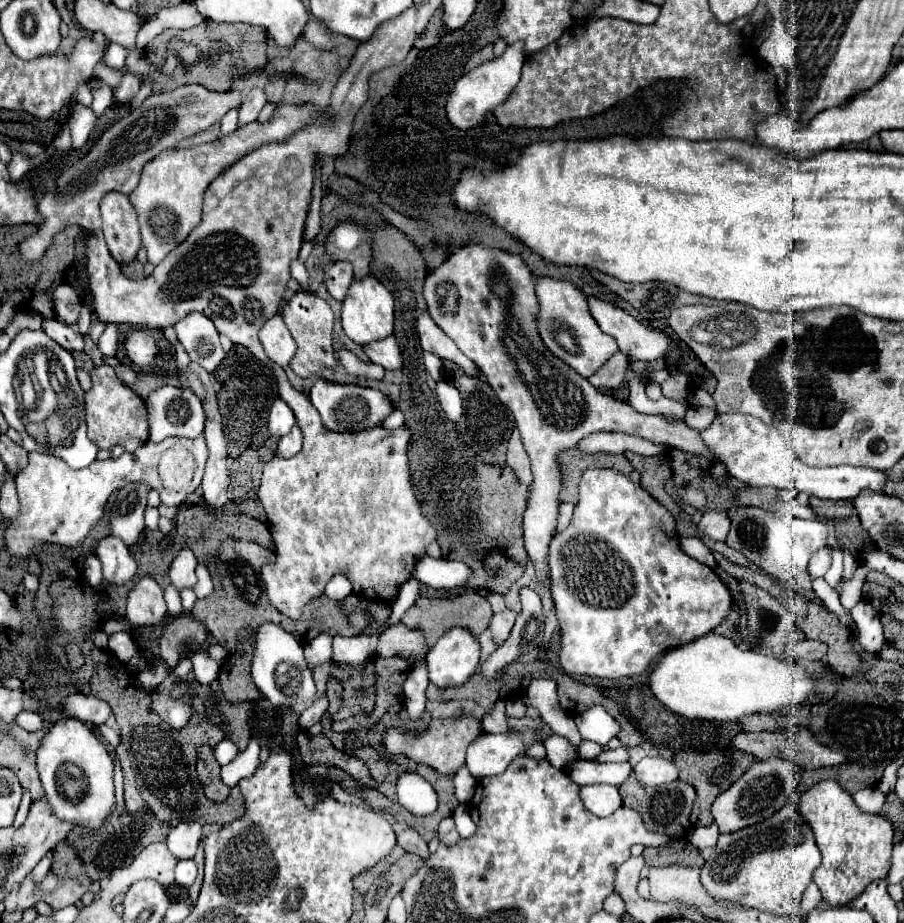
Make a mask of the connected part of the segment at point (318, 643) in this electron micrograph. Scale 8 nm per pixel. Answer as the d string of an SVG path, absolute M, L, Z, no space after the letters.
M319 634L305 646L305 658L313 668L331 662L331 640L329 634Z

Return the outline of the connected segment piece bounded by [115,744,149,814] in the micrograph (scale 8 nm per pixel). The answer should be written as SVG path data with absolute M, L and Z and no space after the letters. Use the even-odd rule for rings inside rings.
M119 744L115 748L115 752L119 754L119 762L121 762L121 768L123 768L123 774L125 774L125 802L127 802L127 812L129 814L135 814L139 810L149 812L149 806L145 806L145 802L141 800L141 794L137 790L135 772L131 770L131 764L129 764L129 758L127 758L127 750Z

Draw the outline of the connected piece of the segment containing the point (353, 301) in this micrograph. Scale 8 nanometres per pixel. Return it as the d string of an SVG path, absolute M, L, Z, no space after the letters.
M365 276L361 280L351 282L349 294L343 300L343 312L341 312L341 324L345 334L357 342L357 344L367 344L375 340L383 340L389 334L393 334L393 322L395 322L395 312L393 312L393 298L389 290L375 278L375 276Z

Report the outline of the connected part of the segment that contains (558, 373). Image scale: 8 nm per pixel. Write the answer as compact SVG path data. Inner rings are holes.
M467 242L465 246L455 248L441 266L427 274L423 294L435 324L479 366L499 400L515 416L533 474L531 496L523 514L525 550L535 566L537 582L543 588L549 586L547 552L551 538L555 536L561 504L559 492L563 486L563 472L557 460L561 452L571 450L583 436L593 432L623 432L685 452L705 454L713 460L713 454L701 442L699 432L683 422L671 424L661 416L639 414L625 402L601 394L587 378L579 376L543 346L533 322L537 314L533 274L517 254L487 248L479 242ZM495 274L501 274L503 282L499 296L491 292Z

